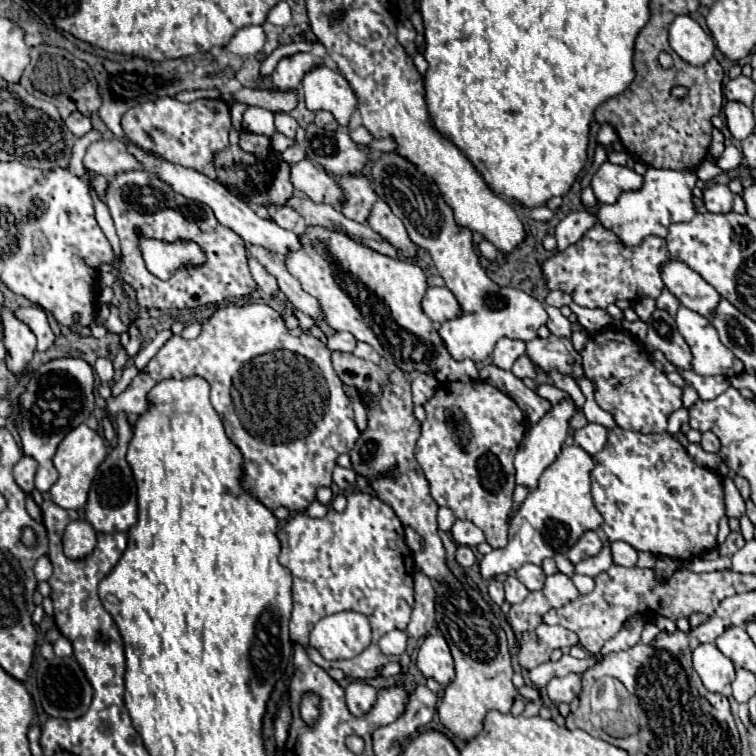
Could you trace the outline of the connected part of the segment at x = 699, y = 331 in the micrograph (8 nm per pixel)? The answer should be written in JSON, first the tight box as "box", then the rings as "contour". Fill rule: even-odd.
{"box":[675,307,743,377],"contour":[[[679,307],[675,321],[679,333],[691,347],[695,373],[735,377],[743,371],[743,363],[719,341],[719,335],[709,319],[687,307]]]}

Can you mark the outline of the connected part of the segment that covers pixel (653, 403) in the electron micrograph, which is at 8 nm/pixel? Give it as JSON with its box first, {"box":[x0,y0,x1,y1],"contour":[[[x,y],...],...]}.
{"box":[581,329,683,435],"contour":[[[605,329],[605,331],[589,337],[589,341],[583,347],[581,355],[583,355],[585,375],[595,385],[595,399],[597,399],[597,403],[601,405],[601,409],[609,411],[615,417],[615,421],[617,421],[617,425],[621,429],[629,429],[629,431],[637,431],[637,433],[645,433],[645,435],[649,435],[649,433],[663,433],[667,429],[667,417],[683,405],[681,403],[681,393],[683,391],[679,387],[675,387],[667,379],[667,375],[651,363],[649,353],[645,349],[643,349],[643,355],[641,355],[639,345],[623,329]]]}

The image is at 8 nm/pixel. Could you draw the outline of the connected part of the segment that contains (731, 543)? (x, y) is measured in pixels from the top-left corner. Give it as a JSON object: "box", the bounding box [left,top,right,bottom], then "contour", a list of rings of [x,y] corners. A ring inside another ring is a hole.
{"box":[717,533,745,557],"contour":[[[729,533],[729,537],[717,547],[719,555],[727,555],[731,557],[733,553],[737,553],[737,549],[741,549],[741,545],[745,545],[745,539],[741,533]]]}

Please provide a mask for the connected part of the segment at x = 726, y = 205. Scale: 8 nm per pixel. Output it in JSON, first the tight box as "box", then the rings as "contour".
{"box":[705,185,733,213],"contour":[[[709,185],[705,187],[705,207],[711,213],[729,213],[733,207],[733,193],[727,185]]]}

